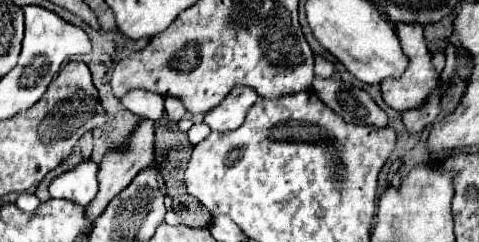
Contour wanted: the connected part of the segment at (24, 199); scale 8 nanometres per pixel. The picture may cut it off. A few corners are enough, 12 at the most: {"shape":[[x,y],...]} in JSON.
{"shape":[[28,192],[18,194],[16,206],[34,212],[40,200]]}

